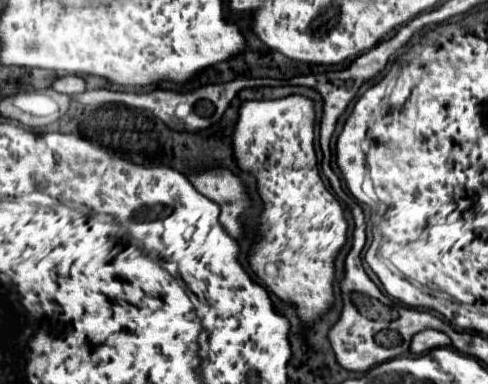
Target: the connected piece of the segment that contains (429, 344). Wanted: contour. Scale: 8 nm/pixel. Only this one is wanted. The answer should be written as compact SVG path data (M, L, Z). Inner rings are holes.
M424 329L424 333L416 335L412 345L410 345L410 351L416 353L416 355L422 355L426 351L432 351L436 347L450 347L452 341L448 335L440 333L440 331L432 331L432 329Z

